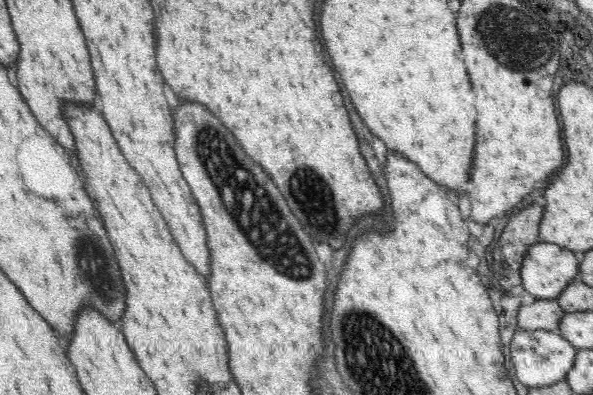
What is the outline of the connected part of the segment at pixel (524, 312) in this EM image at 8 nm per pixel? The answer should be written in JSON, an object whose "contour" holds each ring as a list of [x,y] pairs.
{"contour":[[[538,299],[518,309],[517,326],[524,330],[558,331],[558,325],[565,310],[555,299]]]}

